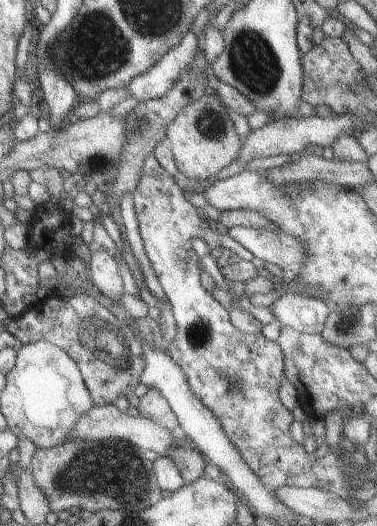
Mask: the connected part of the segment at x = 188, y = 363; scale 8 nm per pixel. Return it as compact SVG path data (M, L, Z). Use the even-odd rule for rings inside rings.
M148 154L142 160L140 176L136 182L136 188L131 194L133 200L134 214L138 223L138 232L146 258L148 258L152 270L158 280L158 284L164 291L171 306L174 322L176 325L175 336L162 349L164 354L180 368L186 376L188 388L194 394L194 398L212 414L222 432L232 444L236 452L240 452L242 460L259 481L270 490L278 486L292 487L314 487L333 492L338 496L350 498L352 484L346 478L346 470L342 470L340 462L336 460L333 452L328 452L322 458L314 458L312 453L306 453L302 445L290 438L288 426L293 418L278 399L278 386L283 380L282 350L276 341L270 341L262 336L262 333L249 334L236 329L228 320L228 311L200 286L198 277L199 257L190 245L192 238L201 238L207 244L209 250L220 246L222 234L217 230L211 230L205 222L200 210L190 205L173 178L168 176L160 164L154 160L153 154Z

